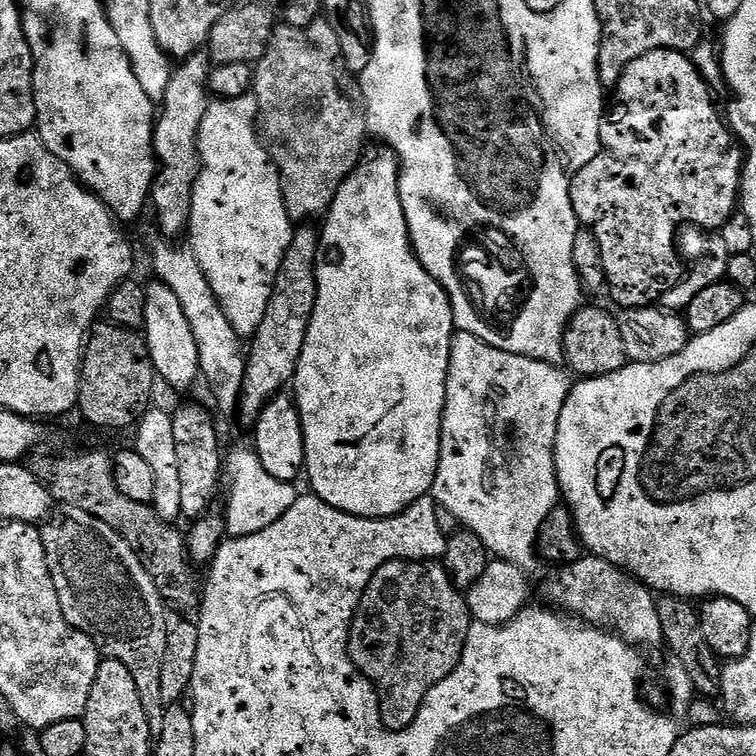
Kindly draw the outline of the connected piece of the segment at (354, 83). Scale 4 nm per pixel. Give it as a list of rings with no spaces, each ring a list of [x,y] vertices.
[[[321,18],[315,20],[306,28],[289,28],[277,26],[272,31],[270,46],[266,54],[254,68],[254,95],[258,107],[258,131],[264,141],[264,147],[272,158],[272,163],[280,171],[280,179],[284,185],[284,201],[288,207],[288,215],[296,222],[312,222],[315,216],[323,217],[332,207],[338,190],[343,186],[344,180],[360,165],[360,158],[364,155],[366,141],[369,139],[368,112],[364,108],[364,95],[360,92],[357,77],[342,60],[342,46],[338,46],[338,34],[334,34],[334,26],[330,26],[327,20]]]

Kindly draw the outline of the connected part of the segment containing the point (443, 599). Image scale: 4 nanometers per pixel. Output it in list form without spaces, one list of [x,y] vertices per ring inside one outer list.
[[[395,559],[384,564],[372,575],[352,622],[348,650],[352,663],[367,679],[379,687],[381,684],[394,699],[408,700],[412,707],[384,708],[381,712],[379,709],[378,716],[385,728],[399,730],[408,728],[415,722],[417,709],[422,703],[421,698],[438,682],[445,680],[456,669],[456,665],[461,663],[470,640],[468,624],[470,625],[468,601],[462,595],[461,589],[452,583],[452,577],[444,569],[443,563]]]

